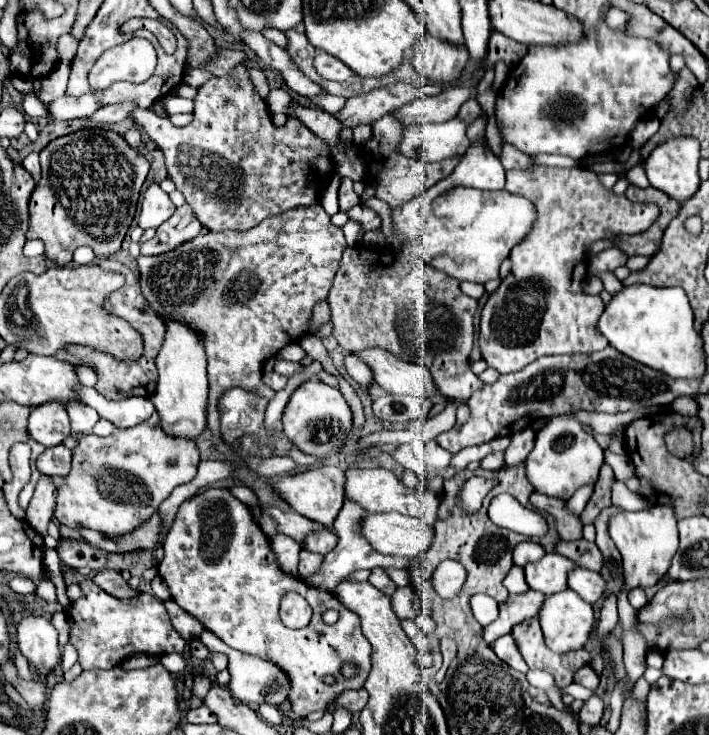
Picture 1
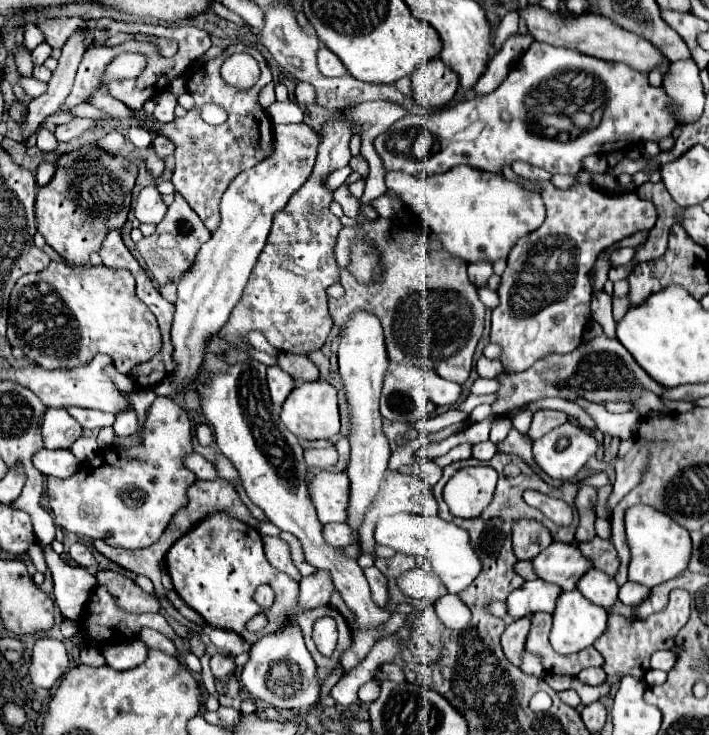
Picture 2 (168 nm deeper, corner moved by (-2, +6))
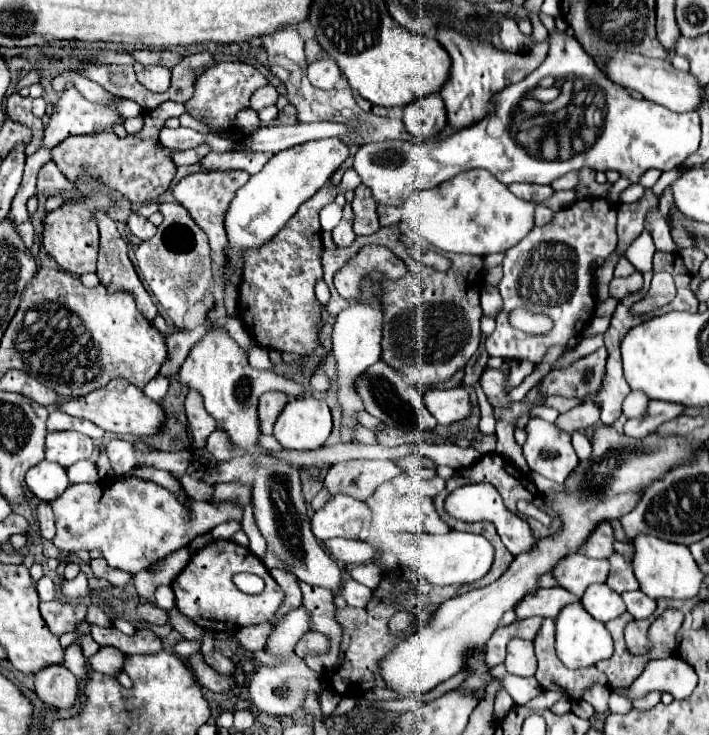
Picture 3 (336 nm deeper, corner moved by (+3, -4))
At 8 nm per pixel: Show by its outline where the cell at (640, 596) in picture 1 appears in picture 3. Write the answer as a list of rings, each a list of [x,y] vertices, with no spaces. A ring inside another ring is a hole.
[[[642,590],[624,592],[622,600],[626,604],[626,612],[632,614],[632,618],[636,618],[636,620],[644,620],[656,610],[656,600],[648,598]]]

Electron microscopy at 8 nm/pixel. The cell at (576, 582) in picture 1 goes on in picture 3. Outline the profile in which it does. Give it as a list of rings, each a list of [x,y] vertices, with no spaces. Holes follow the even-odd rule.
[[[592,584],[592,586],[588,586],[588,590],[582,596],[582,606],[586,608],[586,612],[592,618],[596,618],[600,622],[614,620],[614,618],[618,618],[626,610],[620,594],[616,594],[606,584]]]

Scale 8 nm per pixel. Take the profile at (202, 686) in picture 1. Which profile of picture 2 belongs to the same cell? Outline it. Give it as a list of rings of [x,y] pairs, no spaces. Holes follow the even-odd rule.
[[[215,654],[211,658],[211,672],[215,678],[225,678],[227,674],[235,672],[235,656],[229,654]]]

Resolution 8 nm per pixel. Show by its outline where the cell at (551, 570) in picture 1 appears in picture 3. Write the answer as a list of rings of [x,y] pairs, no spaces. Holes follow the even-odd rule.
[[[570,554],[552,568],[558,586],[580,598],[594,582],[604,582],[608,576],[608,560],[594,560],[584,554]]]

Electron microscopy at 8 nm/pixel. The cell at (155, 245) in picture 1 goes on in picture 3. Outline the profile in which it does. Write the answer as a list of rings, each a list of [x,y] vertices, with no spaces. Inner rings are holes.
[[[172,202],[162,204],[160,212],[164,222],[158,226],[154,238],[142,242],[136,250],[138,268],[148,282],[152,294],[164,308],[166,316],[174,322],[174,326],[182,328],[182,318],[186,310],[204,298],[206,288],[212,280],[212,262],[210,262],[210,246],[204,230],[188,216],[188,212]]]

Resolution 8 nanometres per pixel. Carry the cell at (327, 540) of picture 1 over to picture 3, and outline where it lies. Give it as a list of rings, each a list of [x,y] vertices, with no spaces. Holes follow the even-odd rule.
[[[332,538],[324,542],[326,552],[344,564],[364,564],[376,556],[376,548],[362,540],[348,540],[348,538]]]

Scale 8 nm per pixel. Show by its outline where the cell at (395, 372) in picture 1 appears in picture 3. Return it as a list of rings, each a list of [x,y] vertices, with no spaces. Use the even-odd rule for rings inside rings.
[[[446,388],[446,390],[428,390],[426,404],[430,414],[438,420],[438,424],[448,426],[456,420],[464,420],[470,416],[472,404],[466,390],[460,388]]]

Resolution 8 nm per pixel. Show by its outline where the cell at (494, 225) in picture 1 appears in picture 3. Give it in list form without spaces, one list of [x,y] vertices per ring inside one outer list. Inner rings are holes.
[[[466,170],[436,188],[420,190],[402,202],[402,222],[442,252],[488,256],[504,252],[534,228],[536,202],[516,198],[488,170]]]

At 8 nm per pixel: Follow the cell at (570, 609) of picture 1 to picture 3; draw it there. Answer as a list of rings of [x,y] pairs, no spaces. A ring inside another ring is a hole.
[[[580,602],[564,606],[556,618],[556,656],[568,668],[594,666],[598,660],[612,656],[612,636],[602,622],[594,620]]]

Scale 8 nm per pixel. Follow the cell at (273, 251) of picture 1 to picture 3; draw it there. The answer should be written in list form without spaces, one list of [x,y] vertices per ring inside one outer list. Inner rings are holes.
[[[328,180],[312,198],[308,198],[308,202],[304,202],[304,206],[300,206],[276,238],[246,254],[238,290],[238,316],[258,346],[278,348],[280,352],[294,352],[300,356],[308,356],[318,348],[322,304],[316,300],[314,286],[322,278],[320,254],[324,250],[318,212],[334,202],[336,194],[338,188]]]

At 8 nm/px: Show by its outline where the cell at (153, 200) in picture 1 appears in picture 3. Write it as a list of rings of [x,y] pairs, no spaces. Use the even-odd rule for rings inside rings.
[[[132,212],[132,214],[130,214],[130,218],[128,218],[128,228],[130,228],[132,234],[138,236],[140,240],[150,240],[150,238],[156,234],[156,226],[154,226],[148,218],[140,216],[138,212]]]

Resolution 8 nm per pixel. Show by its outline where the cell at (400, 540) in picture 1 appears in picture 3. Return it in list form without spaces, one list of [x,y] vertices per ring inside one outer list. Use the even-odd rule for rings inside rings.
[[[452,530],[448,534],[402,532],[390,542],[380,542],[376,548],[380,552],[396,554],[400,564],[416,570],[432,586],[452,586],[452,584],[476,582],[482,576],[486,576],[486,572],[490,570],[492,560],[494,560],[494,548],[486,538],[482,538],[478,534],[456,532],[456,530]]]

